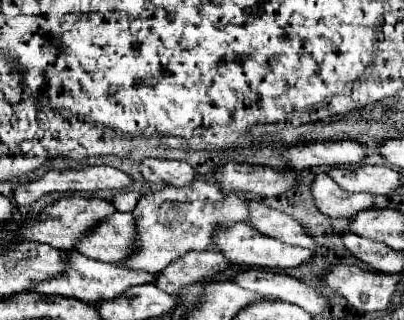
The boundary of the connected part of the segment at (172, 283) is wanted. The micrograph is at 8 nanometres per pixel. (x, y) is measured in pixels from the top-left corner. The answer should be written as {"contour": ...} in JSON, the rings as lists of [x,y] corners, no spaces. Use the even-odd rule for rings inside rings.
{"contour":[[[187,251],[187,255],[181,255],[175,259],[175,263],[169,263],[165,271],[159,271],[159,279],[155,285],[175,295],[179,287],[189,287],[193,283],[201,283],[205,279],[213,279],[215,273],[231,267],[227,259],[223,259],[221,253],[215,251]]]}

